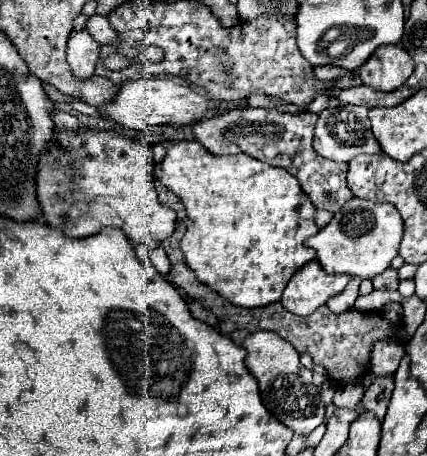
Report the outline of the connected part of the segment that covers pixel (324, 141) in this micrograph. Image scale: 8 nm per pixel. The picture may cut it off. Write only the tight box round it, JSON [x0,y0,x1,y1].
[313,97,379,161]

